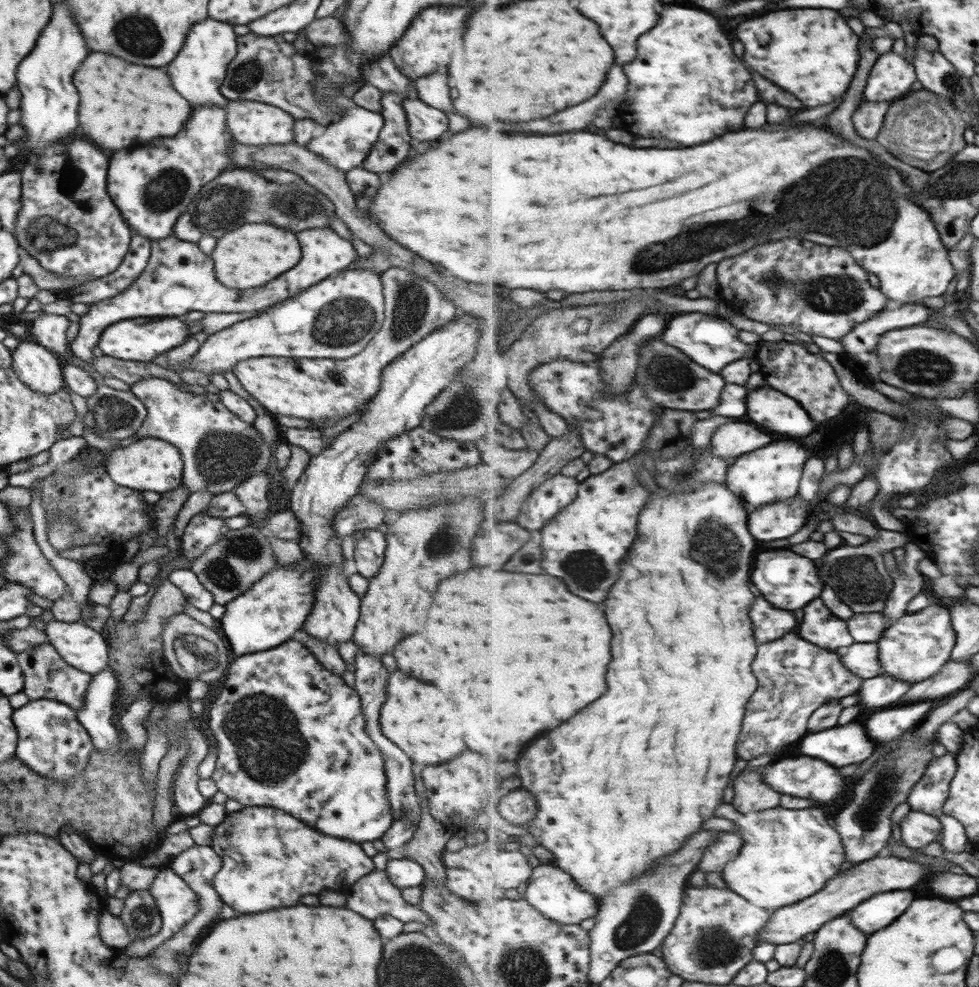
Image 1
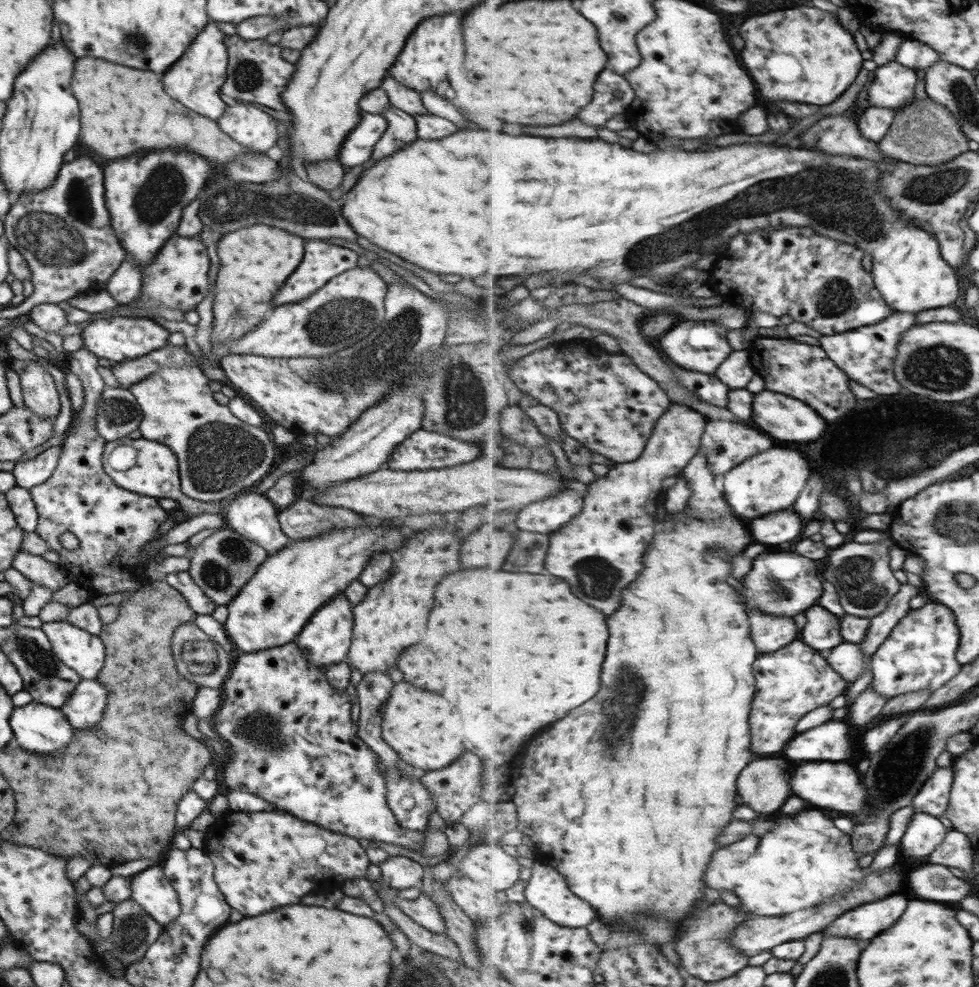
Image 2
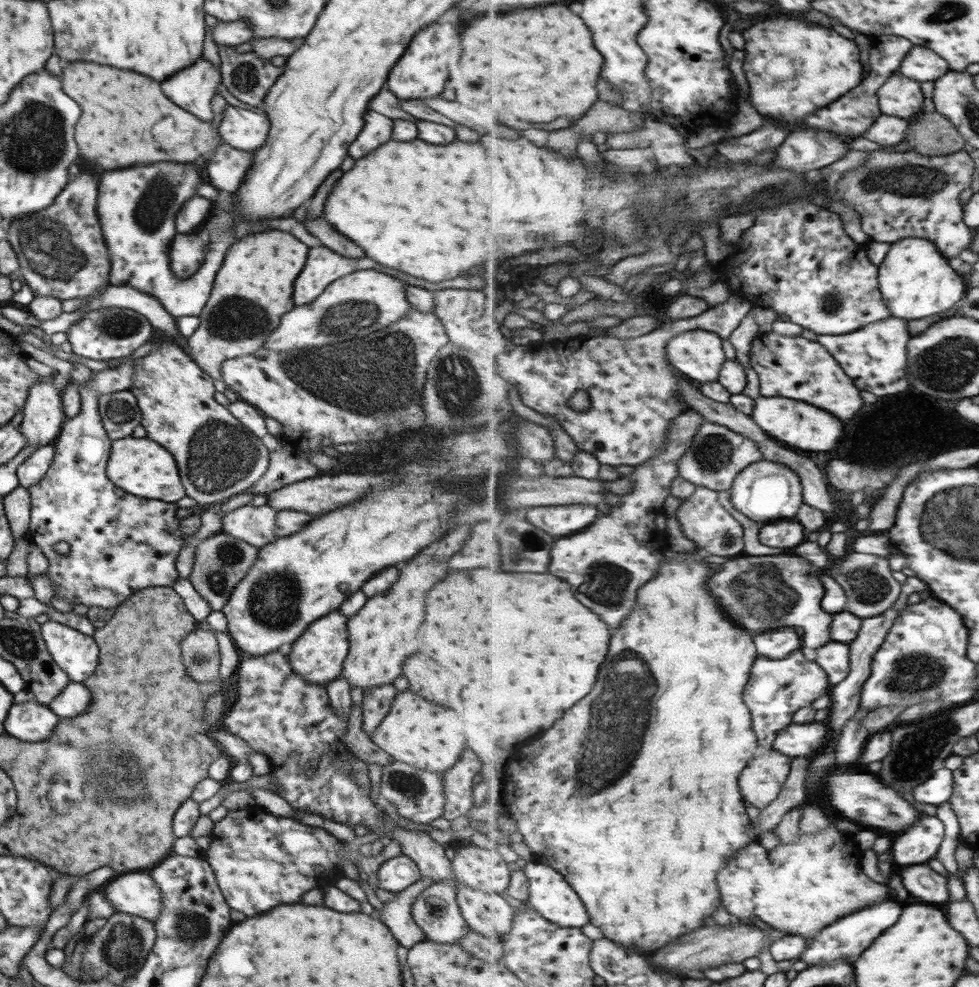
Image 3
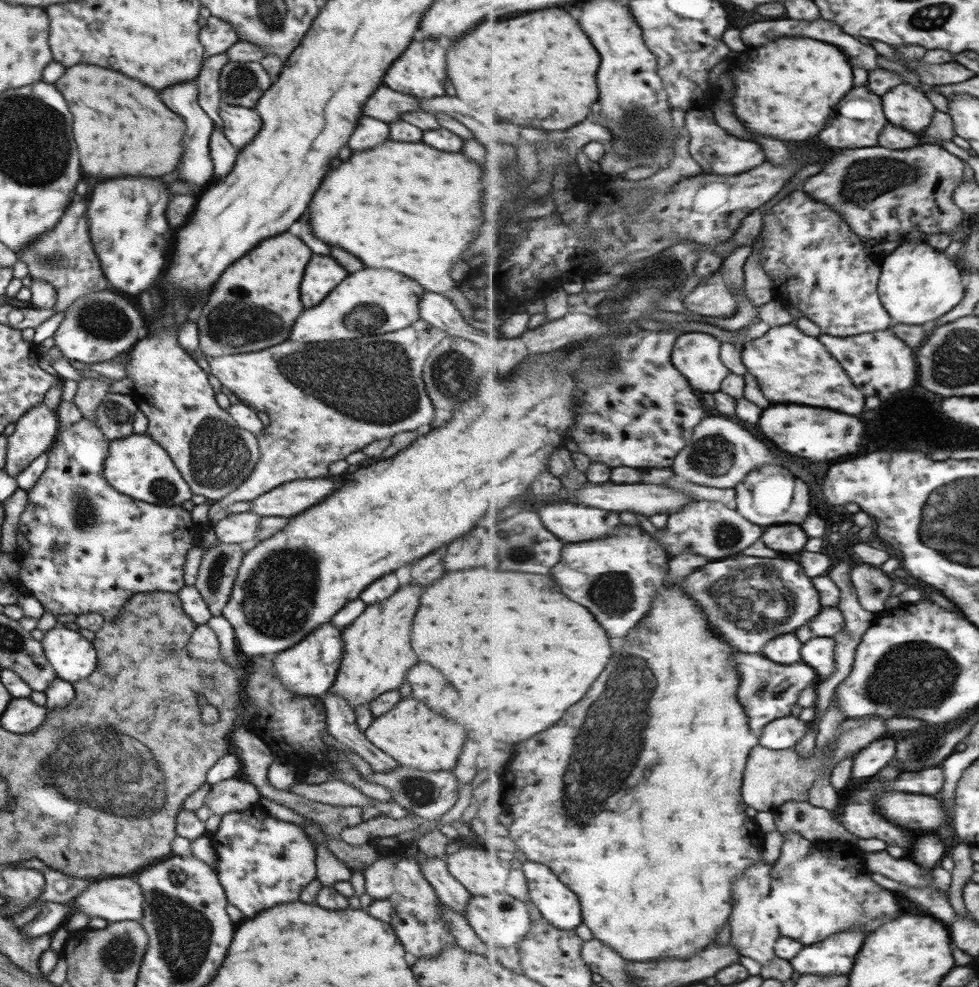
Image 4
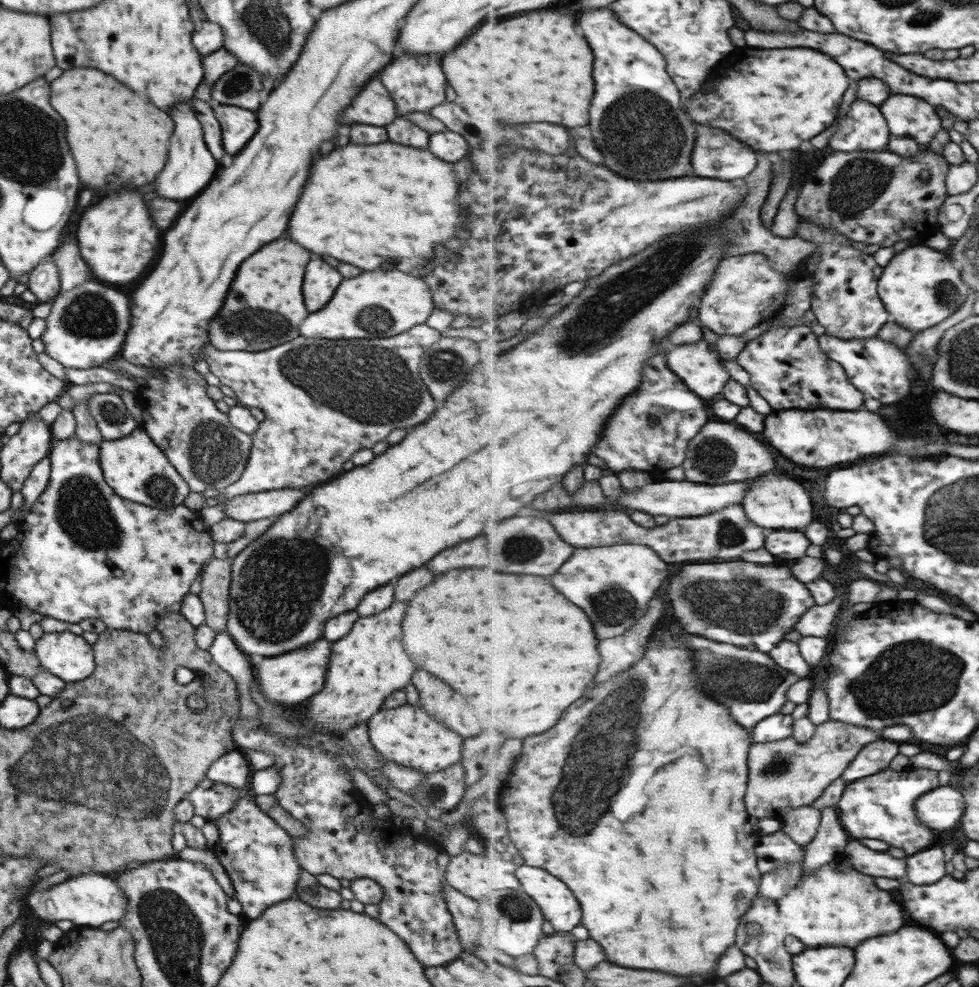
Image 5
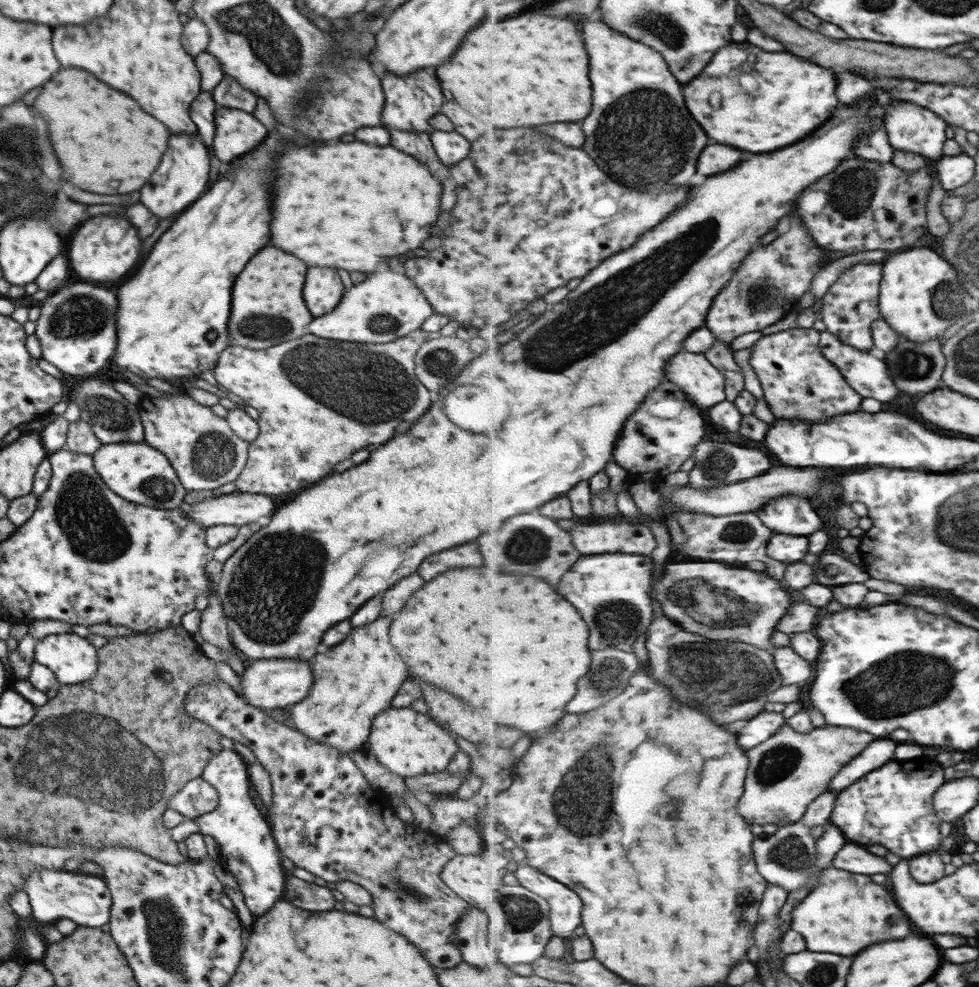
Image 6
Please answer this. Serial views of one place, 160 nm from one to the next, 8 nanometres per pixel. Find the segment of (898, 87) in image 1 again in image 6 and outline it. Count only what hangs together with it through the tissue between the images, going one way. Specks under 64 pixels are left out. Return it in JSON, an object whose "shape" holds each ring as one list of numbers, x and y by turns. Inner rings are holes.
{"shape":[[895,101,891,104,891,110,887,110,887,132,891,138,891,144,897,149,908,153,917,153,939,161,944,156,947,142,947,128,949,123,946,119,935,114,934,110,927,110,917,103,909,104,908,101]]}

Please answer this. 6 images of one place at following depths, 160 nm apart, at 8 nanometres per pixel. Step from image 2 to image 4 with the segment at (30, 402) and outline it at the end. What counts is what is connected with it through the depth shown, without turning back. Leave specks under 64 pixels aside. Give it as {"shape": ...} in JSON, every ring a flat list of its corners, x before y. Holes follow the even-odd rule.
{"shape":[[42,402,33,405,14,424,13,433,6,437,7,448,3,468,12,477,16,477,42,452,47,452,59,431,56,411,47,408]]}

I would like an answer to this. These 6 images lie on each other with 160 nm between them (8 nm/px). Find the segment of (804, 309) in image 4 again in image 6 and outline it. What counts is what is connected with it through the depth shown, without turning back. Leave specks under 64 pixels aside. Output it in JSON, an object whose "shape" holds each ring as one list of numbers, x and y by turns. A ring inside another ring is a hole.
{"shape":[[858,262,846,268,819,302,820,318,826,330,857,350,869,352,875,347,873,320,881,318,879,297,882,281,883,262]]}

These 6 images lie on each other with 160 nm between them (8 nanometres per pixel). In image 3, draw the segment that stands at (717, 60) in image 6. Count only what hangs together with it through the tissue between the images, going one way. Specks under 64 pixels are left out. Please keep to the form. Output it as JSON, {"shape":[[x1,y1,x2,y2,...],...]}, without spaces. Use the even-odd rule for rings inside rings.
{"shape":[[779,16,759,22,743,34,747,40,745,72,751,84,751,102,763,116,785,122,787,114,787,122,799,124,803,118,839,100,861,82,863,64,859,46,831,28,813,26,795,16],[777,82,785,82,785,88,777,88]]}

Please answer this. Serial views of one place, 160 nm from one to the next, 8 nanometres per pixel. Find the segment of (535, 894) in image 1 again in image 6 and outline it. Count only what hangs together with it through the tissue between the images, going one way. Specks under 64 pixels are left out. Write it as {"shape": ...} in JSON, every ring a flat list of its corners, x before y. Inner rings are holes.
{"shape":[[523,861,516,863,515,875,522,891,538,894,550,902,550,919,552,930,556,935,574,938,574,932,583,924,581,922,582,897,577,896,571,887,559,882,558,879,543,874,539,869]]}

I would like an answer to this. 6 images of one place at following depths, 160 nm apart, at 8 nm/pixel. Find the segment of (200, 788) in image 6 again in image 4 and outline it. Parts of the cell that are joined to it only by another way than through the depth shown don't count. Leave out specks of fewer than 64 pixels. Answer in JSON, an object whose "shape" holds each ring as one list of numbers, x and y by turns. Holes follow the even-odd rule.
{"shape":[[242,777,210,782,210,789,203,799,212,814,241,813,256,804,260,798,257,789]]}

